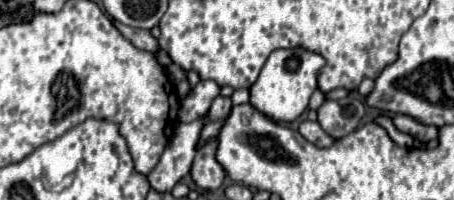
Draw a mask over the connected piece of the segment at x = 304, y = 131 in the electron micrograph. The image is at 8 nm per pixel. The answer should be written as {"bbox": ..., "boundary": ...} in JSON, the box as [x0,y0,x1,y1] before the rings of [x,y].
{"bbox":[297,120,335,148],"boundary":[[[305,120],[305,122],[299,124],[297,130],[299,130],[299,134],[301,134],[307,142],[311,142],[311,144],[315,144],[315,146],[319,146],[319,148],[329,148],[329,146],[335,142],[327,132],[321,130],[319,122],[309,122],[309,120]]]}

